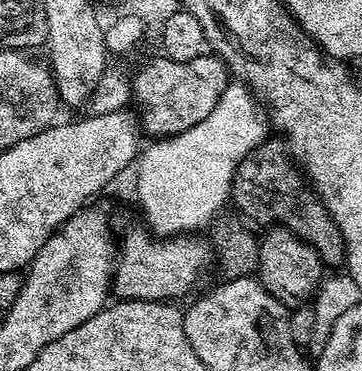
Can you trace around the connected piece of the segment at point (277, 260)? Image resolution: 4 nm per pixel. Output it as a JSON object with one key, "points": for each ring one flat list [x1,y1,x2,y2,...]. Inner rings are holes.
{"points":[[279,224,265,229,263,234,259,239,258,281,266,288,266,292,270,292,274,300,278,300,283,306,295,308,311,303,326,274,325,264,316,249]]}

